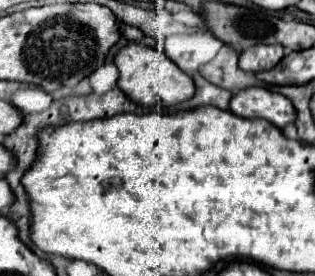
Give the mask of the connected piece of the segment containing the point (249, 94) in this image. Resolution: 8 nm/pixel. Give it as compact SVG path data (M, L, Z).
M260 86L244 88L234 94L230 100L230 110L242 118L264 118L278 128L296 120L296 110L286 96Z

